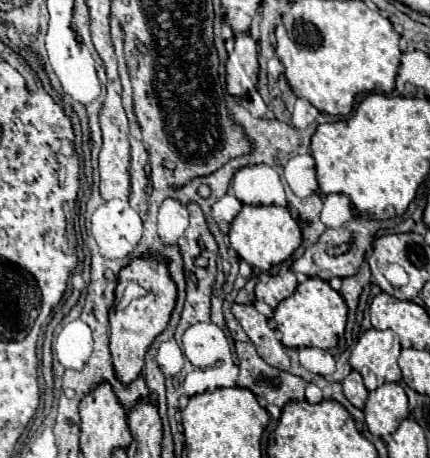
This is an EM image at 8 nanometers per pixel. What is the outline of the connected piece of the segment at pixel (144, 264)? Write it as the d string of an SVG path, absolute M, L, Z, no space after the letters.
M140 255L122 267L116 285L116 305L112 305L110 313L110 353L116 375L122 383L134 381L142 373L144 355L150 343L166 329L174 305L176 283L170 277L166 257Z

